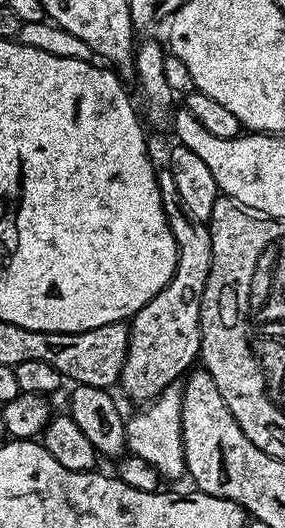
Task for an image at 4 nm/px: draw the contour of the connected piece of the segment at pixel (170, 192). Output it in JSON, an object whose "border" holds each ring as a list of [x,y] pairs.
{"border":[[[168,169],[162,170],[158,174],[157,184],[161,194],[163,213],[167,217],[169,228],[175,237],[177,264],[173,280],[148,305],[139,309],[139,313],[133,316],[128,324],[129,348],[125,354],[125,364],[121,370],[119,387],[122,387],[135,402],[141,403],[137,405],[145,405],[156,399],[163,393],[163,389],[167,389],[167,385],[178,382],[198,362],[201,354],[201,302],[203,301],[203,289],[207,289],[207,277],[211,273],[211,233],[208,222],[191,217],[191,213],[187,213],[187,209],[183,205],[183,197],[179,197],[179,188],[175,186],[175,177],[171,177]]]}

